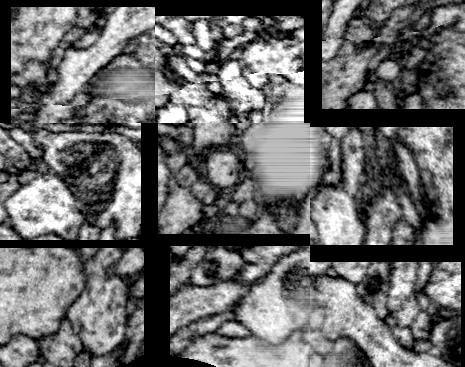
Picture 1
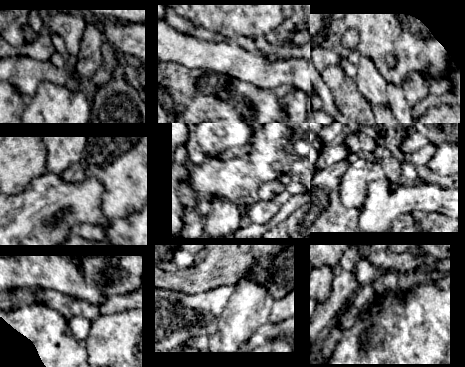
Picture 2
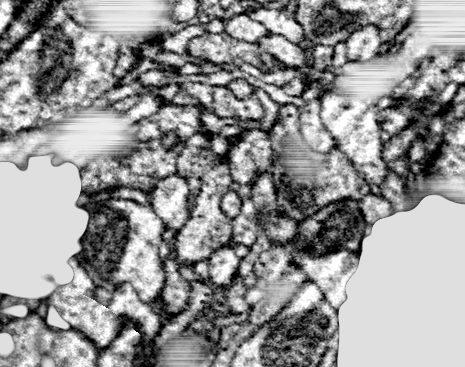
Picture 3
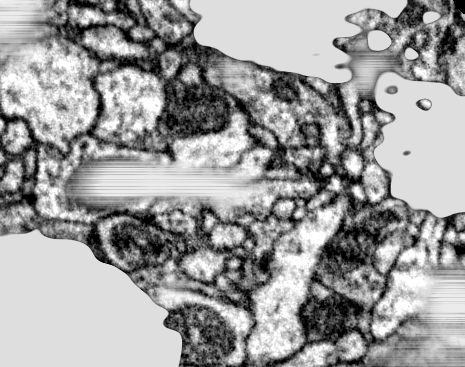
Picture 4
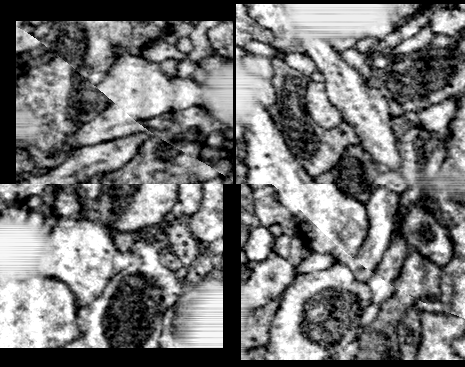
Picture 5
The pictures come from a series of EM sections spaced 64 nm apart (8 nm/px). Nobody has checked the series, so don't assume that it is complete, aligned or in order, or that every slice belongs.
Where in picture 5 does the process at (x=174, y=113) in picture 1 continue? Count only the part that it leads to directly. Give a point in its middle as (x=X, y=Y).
(x=190, y=193)

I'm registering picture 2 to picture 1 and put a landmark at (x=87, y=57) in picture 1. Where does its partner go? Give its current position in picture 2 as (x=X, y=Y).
(x=242, y=61)

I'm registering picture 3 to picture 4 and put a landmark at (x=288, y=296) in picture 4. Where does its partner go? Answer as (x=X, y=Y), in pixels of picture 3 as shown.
(x=306, y=244)

